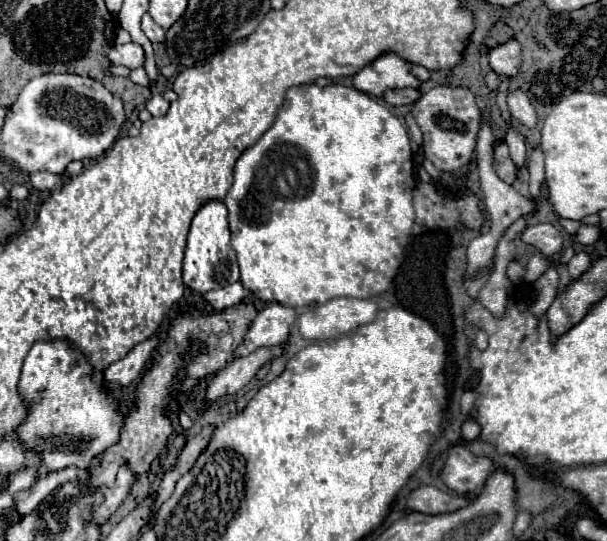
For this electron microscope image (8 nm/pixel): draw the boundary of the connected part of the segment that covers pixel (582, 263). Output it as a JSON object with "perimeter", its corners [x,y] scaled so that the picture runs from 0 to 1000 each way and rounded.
{"perimeter":[[[951,466],[951,470],[937,481],[937,488],[934,488],[937,506],[941,506],[944,518],[951,518],[960,503],[967,503],[970,492],[974,492],[974,484],[970,484],[970,473],[967,473],[964,466]]]}

